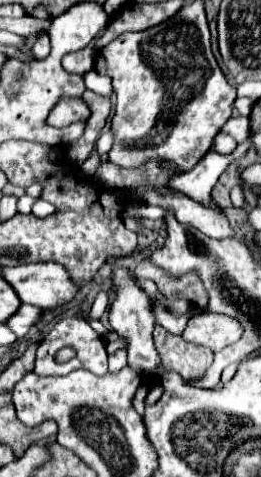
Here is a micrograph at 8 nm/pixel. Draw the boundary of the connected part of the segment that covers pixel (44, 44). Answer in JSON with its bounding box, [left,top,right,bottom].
[33,34,51,58]

